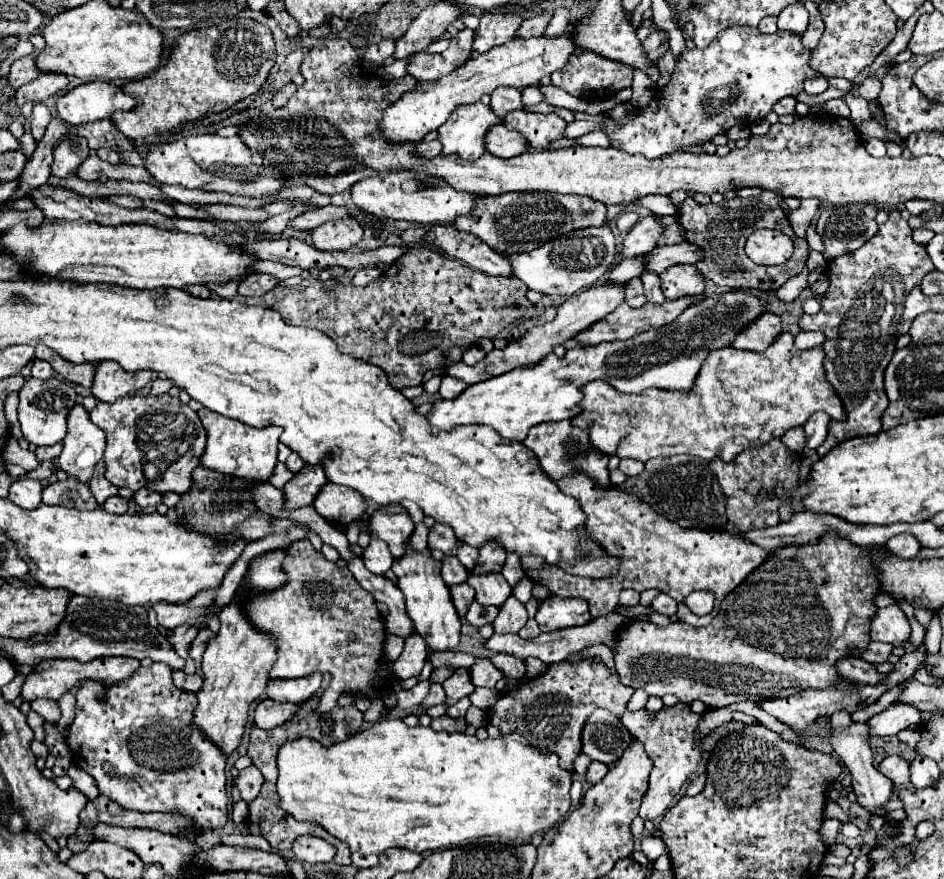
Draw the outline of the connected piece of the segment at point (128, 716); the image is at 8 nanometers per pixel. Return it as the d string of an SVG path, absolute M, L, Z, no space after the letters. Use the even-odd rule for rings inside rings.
M152 662L148 668L138 668L134 672L134 676L118 682L118 684L112 684L112 686L106 686L102 680L82 680L80 682L80 688L76 690L76 698L78 698L78 704L76 704L76 718L72 722L72 726L66 730L66 744L72 752L72 762L88 772L94 780L96 780L96 786L100 790L102 796L114 800L116 804L120 804L124 810L138 810L138 812L172 812L172 814L180 814L184 818L190 818L192 820L192 826L194 828L200 828L200 830L214 830L214 828L222 828L226 822L228 822L228 808L226 808L226 774L224 774L224 768L226 768L226 756L224 752L220 750L218 744L214 744L210 738L204 736L204 732L200 732L196 726L194 726L194 710L196 710L196 692L186 692L186 690L180 690L172 684L172 670L162 664L162 662ZM104 696L104 702L100 702L98 698Z

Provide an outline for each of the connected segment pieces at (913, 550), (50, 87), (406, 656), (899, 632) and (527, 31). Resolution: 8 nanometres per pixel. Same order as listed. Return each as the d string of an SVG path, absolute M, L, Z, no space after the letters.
M898 534L898 536L894 536L894 538L890 538L886 542L886 548L890 550L892 556L908 560L908 558L918 556L920 544L918 544L918 540L912 534Z
M40 72L38 78L34 78L30 84L24 84L16 90L16 102L22 106L26 100L42 102L54 94L58 94L62 88L68 86L68 76L58 72Z
M412 632L408 638L404 638L404 650L402 650L400 658L394 660L392 672L398 674L400 680L418 676L424 668L426 656L428 656L428 648L426 648L422 636Z
M888 606L880 608L874 614L872 626L870 626L870 638L876 642L906 642L910 638L910 622L906 614L900 610L900 606Z
M542 10L540 14L524 20L522 28L518 30L518 36L522 36L522 38L526 38L526 36L540 36L546 30L546 26L548 26L552 16L554 16L552 10Z

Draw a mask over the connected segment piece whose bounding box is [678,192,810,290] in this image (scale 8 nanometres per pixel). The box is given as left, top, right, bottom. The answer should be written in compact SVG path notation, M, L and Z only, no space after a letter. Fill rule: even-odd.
M762 192L760 196L754 196L748 200L734 198L734 200L722 200L720 204L712 204L712 202L698 204L692 200L692 196L688 196L678 210L678 222L686 232L686 240L700 246L706 252L706 260L702 264L698 264L696 268L700 268L700 272L714 284L726 286L730 290L734 290L734 288L760 288L760 290L780 288L792 276L800 274L800 270L804 268L804 262L808 258L810 246L804 238L798 238L792 232L784 210L778 206L778 198L780 196L774 196L774 192ZM758 228L776 228L792 238L794 254L784 262L784 268L756 266L744 254L746 238Z

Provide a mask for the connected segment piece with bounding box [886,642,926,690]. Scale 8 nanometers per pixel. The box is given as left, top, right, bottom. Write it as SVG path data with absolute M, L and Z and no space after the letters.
M906 642L904 648L906 648L906 654L900 658L900 662L896 662L894 672L888 674L890 680L886 680L886 690L890 690L890 688L892 688L894 684L898 684L898 682L904 682L904 680L912 678L914 670L916 670L916 668L920 666L920 662L926 658L926 654L924 654L924 646L922 646L918 652L914 652L912 644Z

